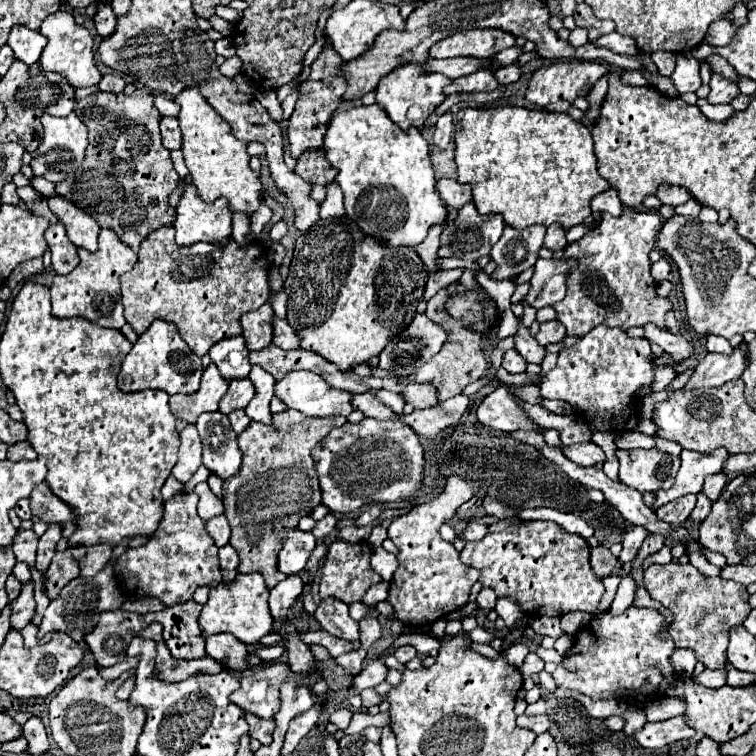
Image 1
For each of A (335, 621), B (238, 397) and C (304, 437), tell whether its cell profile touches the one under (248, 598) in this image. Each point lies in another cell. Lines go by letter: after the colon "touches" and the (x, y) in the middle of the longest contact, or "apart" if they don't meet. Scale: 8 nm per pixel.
A: apart
B: apart
C: touches (259, 573)

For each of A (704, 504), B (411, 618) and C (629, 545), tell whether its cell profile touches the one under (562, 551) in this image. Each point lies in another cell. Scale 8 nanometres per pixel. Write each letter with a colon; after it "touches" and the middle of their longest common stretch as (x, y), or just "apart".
A: apart
B: touches (470, 566)
C: apart

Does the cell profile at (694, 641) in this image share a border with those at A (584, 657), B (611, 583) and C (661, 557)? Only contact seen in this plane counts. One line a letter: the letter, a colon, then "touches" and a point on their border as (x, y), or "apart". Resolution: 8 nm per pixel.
A: touches (672, 640)
B: apart
C: touches (658, 564)

